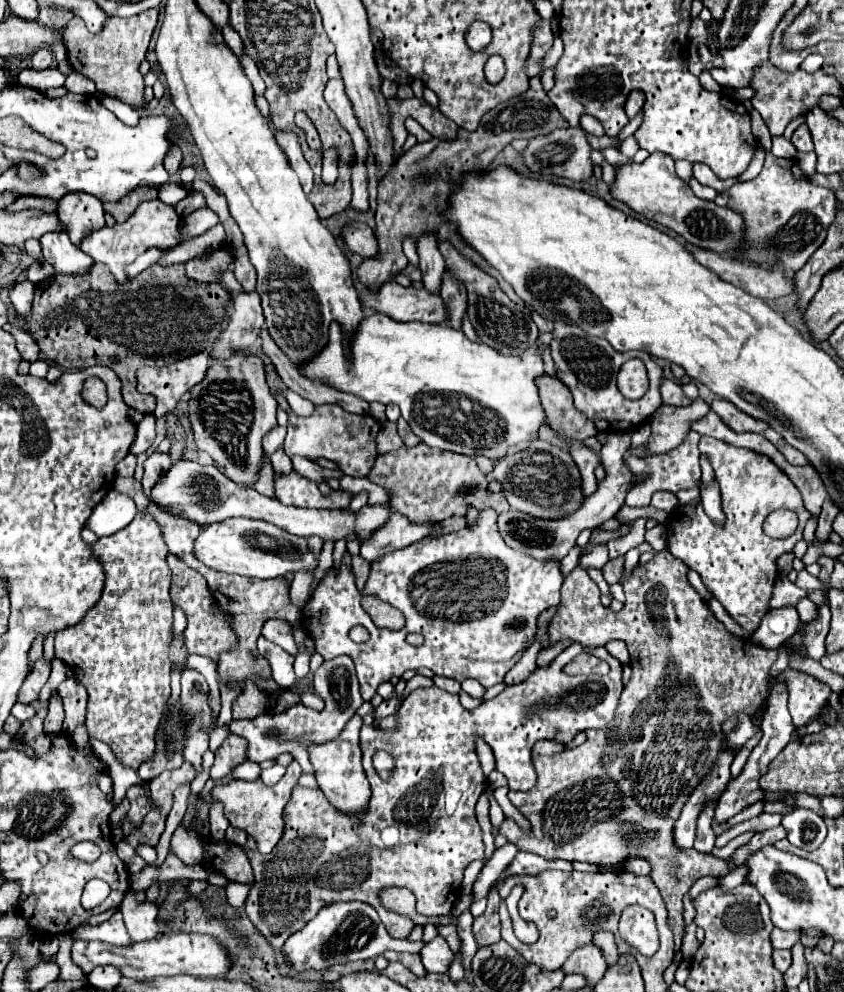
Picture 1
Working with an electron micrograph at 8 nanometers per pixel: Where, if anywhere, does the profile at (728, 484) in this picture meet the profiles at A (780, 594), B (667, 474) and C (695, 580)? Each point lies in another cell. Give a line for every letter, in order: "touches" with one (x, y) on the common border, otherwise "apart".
A: touches (772, 592)
B: touches (698, 445)
C: touches (702, 580)

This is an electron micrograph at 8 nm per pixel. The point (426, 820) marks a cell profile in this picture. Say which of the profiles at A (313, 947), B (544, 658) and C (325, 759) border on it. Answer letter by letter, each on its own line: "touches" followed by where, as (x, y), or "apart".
A: touches (347, 901)
B: touches (549, 663)
C: touches (367, 780)

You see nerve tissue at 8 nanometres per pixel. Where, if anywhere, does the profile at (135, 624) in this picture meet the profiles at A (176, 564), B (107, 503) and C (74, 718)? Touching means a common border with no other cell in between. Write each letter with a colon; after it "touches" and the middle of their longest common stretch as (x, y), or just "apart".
A: touches (170, 580)
B: touches (121, 529)
C: touches (86, 695)

